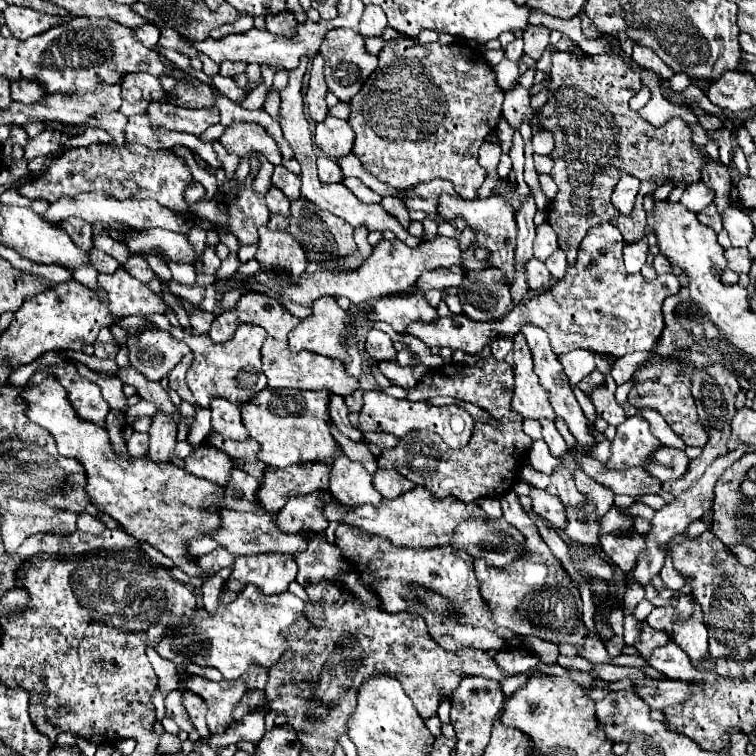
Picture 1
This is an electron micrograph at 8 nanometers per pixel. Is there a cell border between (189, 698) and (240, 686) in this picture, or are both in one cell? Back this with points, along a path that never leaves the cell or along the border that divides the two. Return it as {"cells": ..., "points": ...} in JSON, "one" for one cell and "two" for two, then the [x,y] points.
{"cells":"two","points":[[184,691],[197,693],[204,699],[207,705],[207,726],[209,732],[212,732],[214,735]]}

